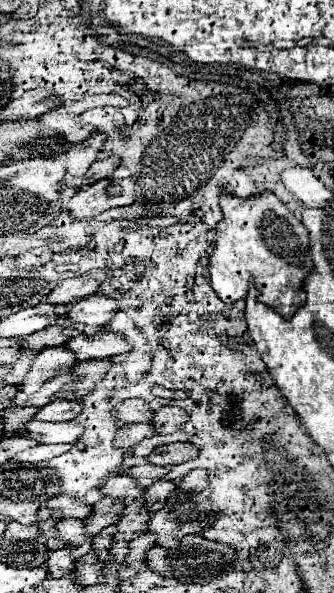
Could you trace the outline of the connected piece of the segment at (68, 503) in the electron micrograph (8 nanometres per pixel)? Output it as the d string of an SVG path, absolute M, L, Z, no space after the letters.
M54 496L50 500L46 500L46 508L54 510L58 518L86 518L92 510L92 506L78 502L72 496Z

